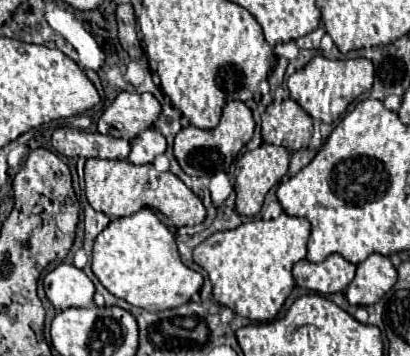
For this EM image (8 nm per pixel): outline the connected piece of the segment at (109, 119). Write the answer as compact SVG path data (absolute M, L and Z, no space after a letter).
M119 93L117 99L105 109L97 127L99 133L133 139L141 131L149 129L161 113L159 101L151 93Z

